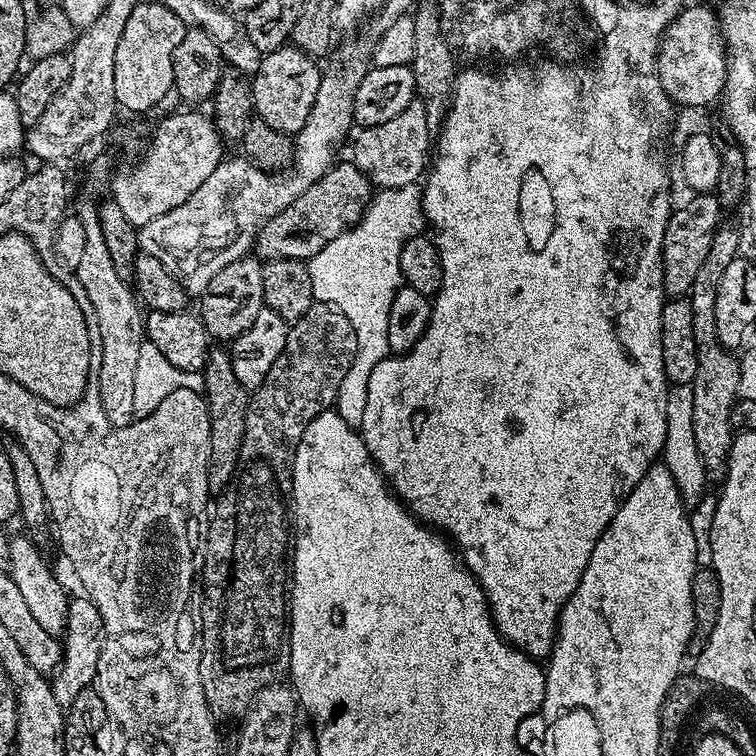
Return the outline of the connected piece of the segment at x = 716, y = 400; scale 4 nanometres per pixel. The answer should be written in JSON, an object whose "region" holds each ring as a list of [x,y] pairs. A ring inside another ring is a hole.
{"region":[[[728,222],[721,223],[710,242],[706,262],[702,262],[701,268],[698,269],[698,275],[694,278],[694,286],[690,293],[692,309],[694,310],[694,346],[698,350],[698,374],[694,374],[691,383],[694,390],[694,443],[698,446],[698,454],[704,459],[704,469],[712,478],[723,477],[724,469],[728,466],[728,451],[734,435],[734,429],[730,423],[730,410],[736,405],[740,390],[740,361],[729,349],[723,348],[718,342],[718,332],[714,330],[714,298],[716,297],[716,287],[723,272],[726,271],[726,266],[730,266],[730,262],[734,262],[738,258],[739,252],[736,251],[739,248],[739,230]]]}

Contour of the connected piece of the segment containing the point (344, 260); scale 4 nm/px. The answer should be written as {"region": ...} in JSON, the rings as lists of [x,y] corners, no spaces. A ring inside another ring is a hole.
{"region":[[[421,185],[386,188],[372,196],[364,216],[356,225],[339,234],[328,246],[322,246],[322,250],[307,261],[313,301],[328,304],[346,314],[350,326],[354,326],[354,338],[358,338],[354,362],[350,370],[346,370],[342,386],[338,386],[334,405],[336,413],[352,428],[359,429],[362,414],[366,411],[366,390],[370,390],[370,374],[374,366],[390,355],[388,323],[394,294],[402,286],[402,246],[410,237],[421,235],[425,228]]]}

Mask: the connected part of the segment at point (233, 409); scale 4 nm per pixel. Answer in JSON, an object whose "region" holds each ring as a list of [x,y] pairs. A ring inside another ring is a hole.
{"region":[[[209,347],[202,375],[204,378],[202,392],[208,401],[208,413],[210,414],[208,490],[209,493],[219,494],[227,488],[232,477],[236,475],[242,438],[246,434],[246,414],[250,392],[249,389],[242,386],[242,382],[238,382],[232,365],[232,353],[227,347]]]}

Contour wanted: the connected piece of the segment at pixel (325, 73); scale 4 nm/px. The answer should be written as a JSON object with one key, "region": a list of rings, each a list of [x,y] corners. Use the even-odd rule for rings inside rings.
{"region":[[[360,36],[342,45],[340,60],[321,71],[318,98],[314,98],[306,126],[295,133],[287,174],[266,172],[247,158],[225,158],[220,161],[214,174],[210,174],[210,178],[206,178],[206,182],[202,182],[202,186],[198,186],[198,190],[194,190],[194,194],[182,202],[182,206],[174,206],[174,210],[161,214],[154,218],[154,222],[146,222],[146,226],[138,229],[141,252],[158,258],[158,262],[162,262],[162,266],[166,266],[166,270],[178,278],[189,297],[203,296],[206,286],[210,286],[218,270],[249,255],[256,233],[264,227],[264,223],[293,204],[311,184],[317,184],[336,164],[336,151],[340,143],[344,139],[347,141],[353,131],[354,101],[360,91],[362,78],[368,74],[372,46],[371,39]]]}

